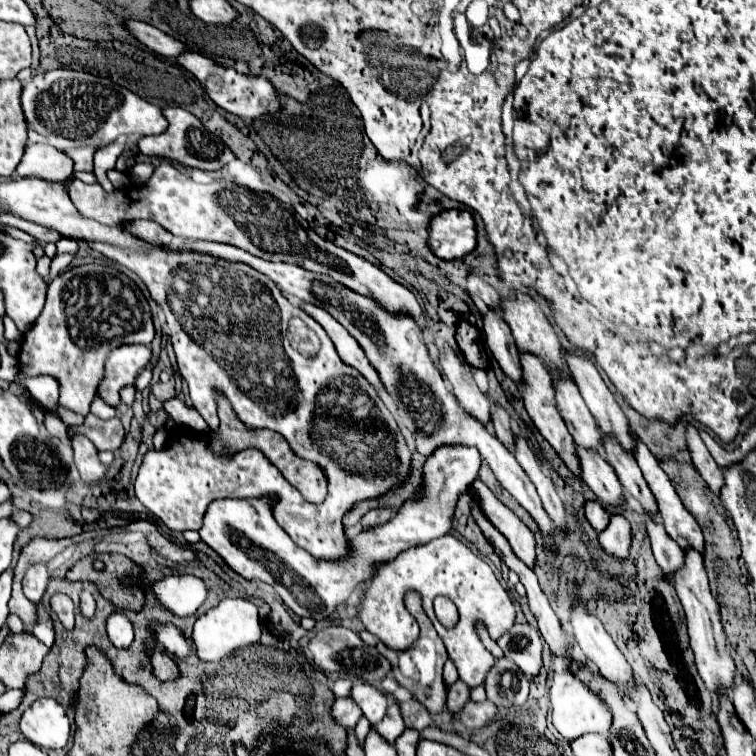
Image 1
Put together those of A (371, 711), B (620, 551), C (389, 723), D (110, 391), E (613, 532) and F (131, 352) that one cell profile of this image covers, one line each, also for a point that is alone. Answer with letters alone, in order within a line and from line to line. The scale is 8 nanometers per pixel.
A
B E
C
D F

